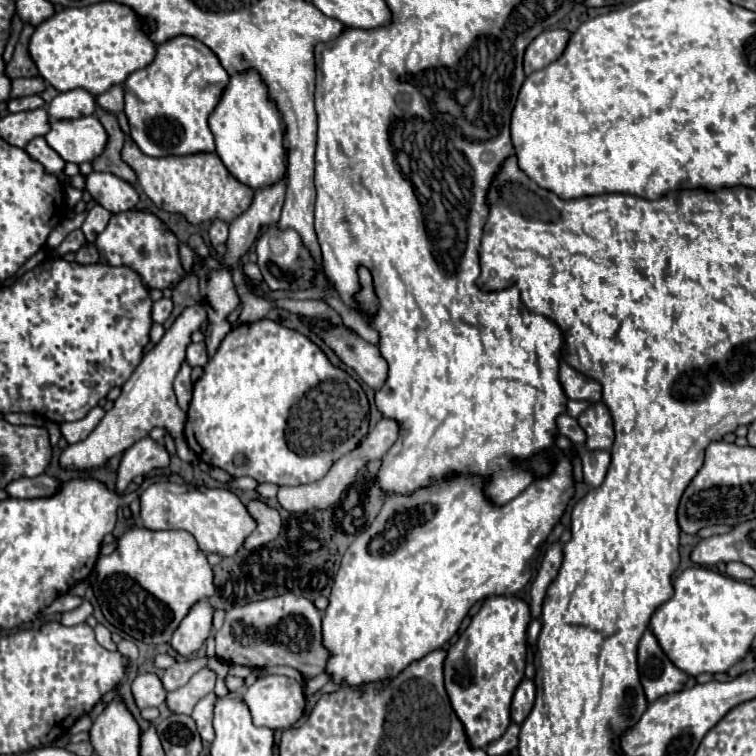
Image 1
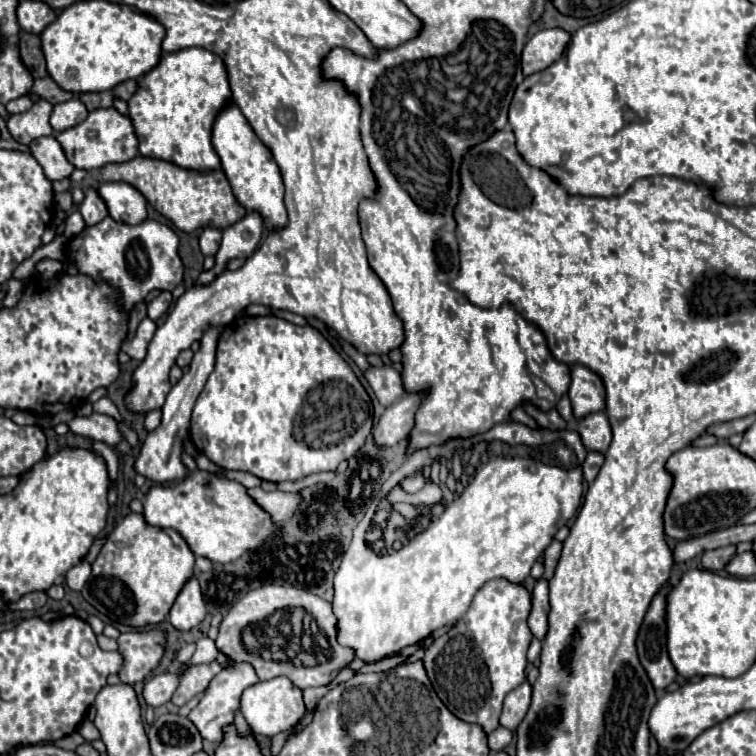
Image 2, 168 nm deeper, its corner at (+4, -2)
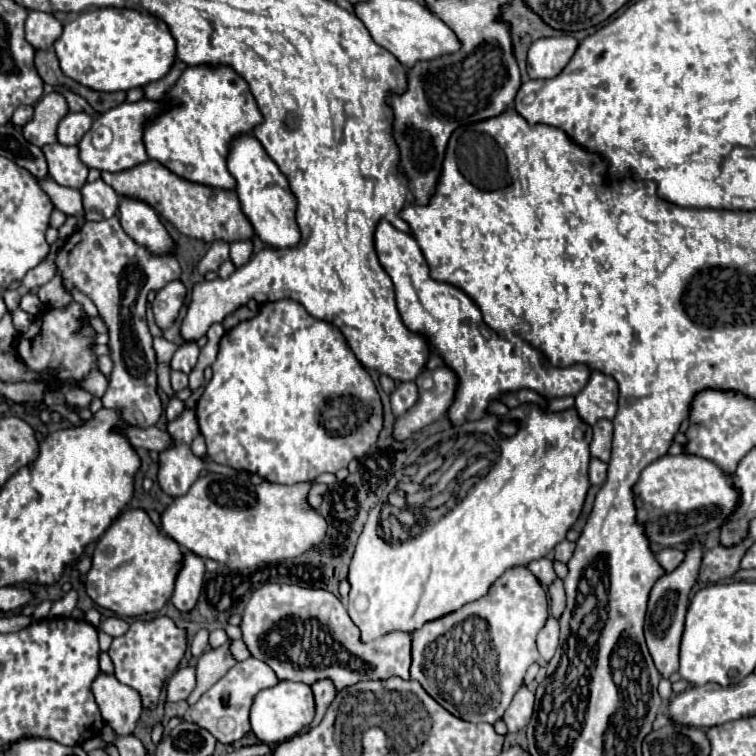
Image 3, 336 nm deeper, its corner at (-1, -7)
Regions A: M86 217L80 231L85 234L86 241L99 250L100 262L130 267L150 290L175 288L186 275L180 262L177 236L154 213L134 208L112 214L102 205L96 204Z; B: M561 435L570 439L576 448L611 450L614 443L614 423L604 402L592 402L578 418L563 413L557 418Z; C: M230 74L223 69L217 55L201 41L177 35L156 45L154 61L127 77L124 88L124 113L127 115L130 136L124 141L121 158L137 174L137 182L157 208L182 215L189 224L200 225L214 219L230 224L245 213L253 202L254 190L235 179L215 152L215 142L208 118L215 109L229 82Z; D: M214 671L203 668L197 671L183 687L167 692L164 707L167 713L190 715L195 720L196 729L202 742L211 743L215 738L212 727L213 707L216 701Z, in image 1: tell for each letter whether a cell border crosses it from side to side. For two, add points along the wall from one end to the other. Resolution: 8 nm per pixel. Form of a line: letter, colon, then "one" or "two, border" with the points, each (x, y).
A: two, border (112, 214), (96, 237), (94, 244)
B: two, border (577, 418), (577, 424), (586, 437), (585, 445)
C: two, border (128, 137), (144, 154), (150, 156), (181, 155), (211, 150), (214, 152)
D: two, border (213, 694), (207, 694), (192, 709), (190, 715)

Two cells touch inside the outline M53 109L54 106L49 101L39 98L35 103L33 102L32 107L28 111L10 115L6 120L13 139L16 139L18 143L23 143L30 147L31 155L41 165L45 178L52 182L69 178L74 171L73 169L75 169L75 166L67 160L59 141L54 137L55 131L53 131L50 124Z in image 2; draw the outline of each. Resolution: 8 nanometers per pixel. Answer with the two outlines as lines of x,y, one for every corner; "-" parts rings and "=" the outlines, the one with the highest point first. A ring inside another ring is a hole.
39,98
28,111
10,115
6,122
13,139
29,146
38,137
54,135
55,131
50,124
53,109
54,106
49,101
=
54,135
38,137
29,143
31,155
41,165
45,178
49,181
58,181
69,178
73,173
72,163
67,157

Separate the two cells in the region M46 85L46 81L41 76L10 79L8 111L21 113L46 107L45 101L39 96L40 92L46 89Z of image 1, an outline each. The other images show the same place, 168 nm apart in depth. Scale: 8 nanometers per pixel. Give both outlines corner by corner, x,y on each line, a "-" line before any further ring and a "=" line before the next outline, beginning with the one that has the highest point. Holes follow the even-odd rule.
41,76
35,78
10,79
10,94
8,100
40,94
41,91
46,89
46,85
46,81
42,79
=
39,94
12,99
8,102
8,111
10,111
10,113
21,113
23,111
31,111
32,109
46,107
45,101
43,101
43,98
41,98

